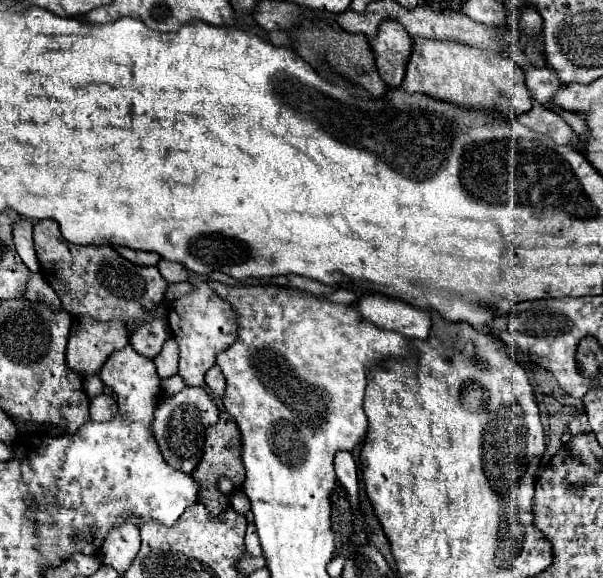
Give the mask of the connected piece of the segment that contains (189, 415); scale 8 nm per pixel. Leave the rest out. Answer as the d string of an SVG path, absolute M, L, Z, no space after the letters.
M186 386L176 396L166 398L154 412L152 422L152 434L158 442L158 448L164 456L164 460L174 466L176 470L182 470L184 474L192 474L196 466L200 464L200 456L204 454L204 436L208 426L218 422L218 406L210 398L210 394L204 388L190 388Z

